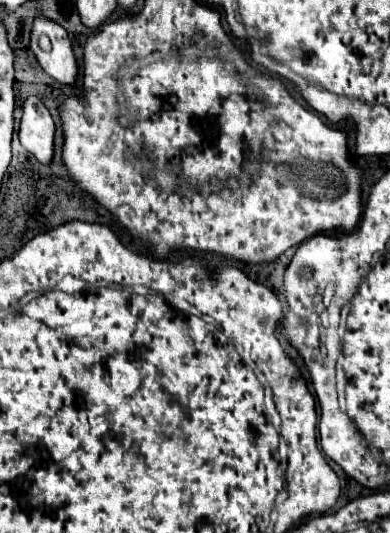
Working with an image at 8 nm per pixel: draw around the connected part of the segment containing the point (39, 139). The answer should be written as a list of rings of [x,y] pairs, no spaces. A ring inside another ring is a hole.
[[[29,96],[23,102],[23,116],[19,124],[19,140],[39,162],[49,164],[53,158],[53,134],[55,124],[47,108],[37,96]]]

